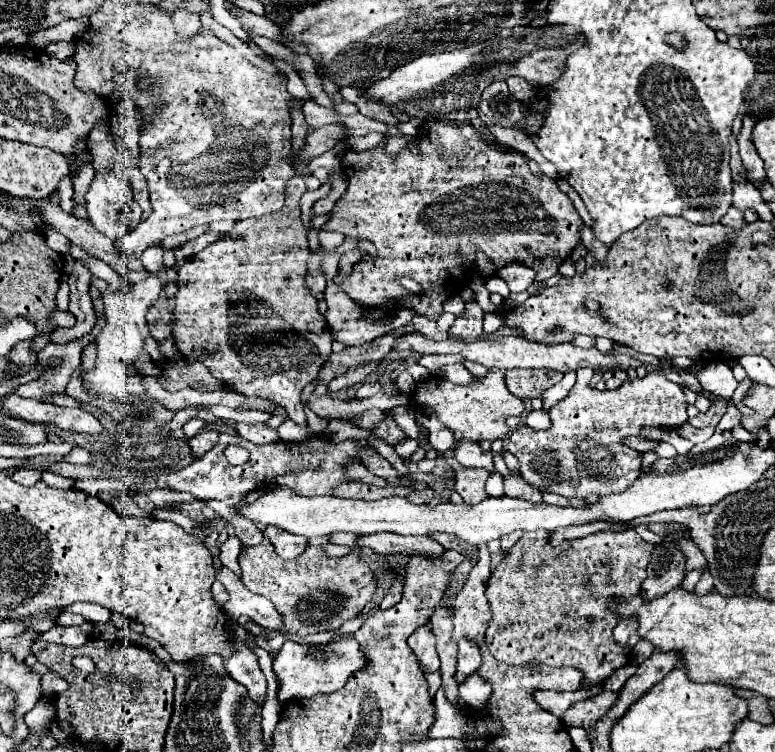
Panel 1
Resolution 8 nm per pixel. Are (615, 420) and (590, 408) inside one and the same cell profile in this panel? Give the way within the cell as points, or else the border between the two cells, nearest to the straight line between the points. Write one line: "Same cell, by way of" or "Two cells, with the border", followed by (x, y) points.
Same cell, by way of (603, 414)

